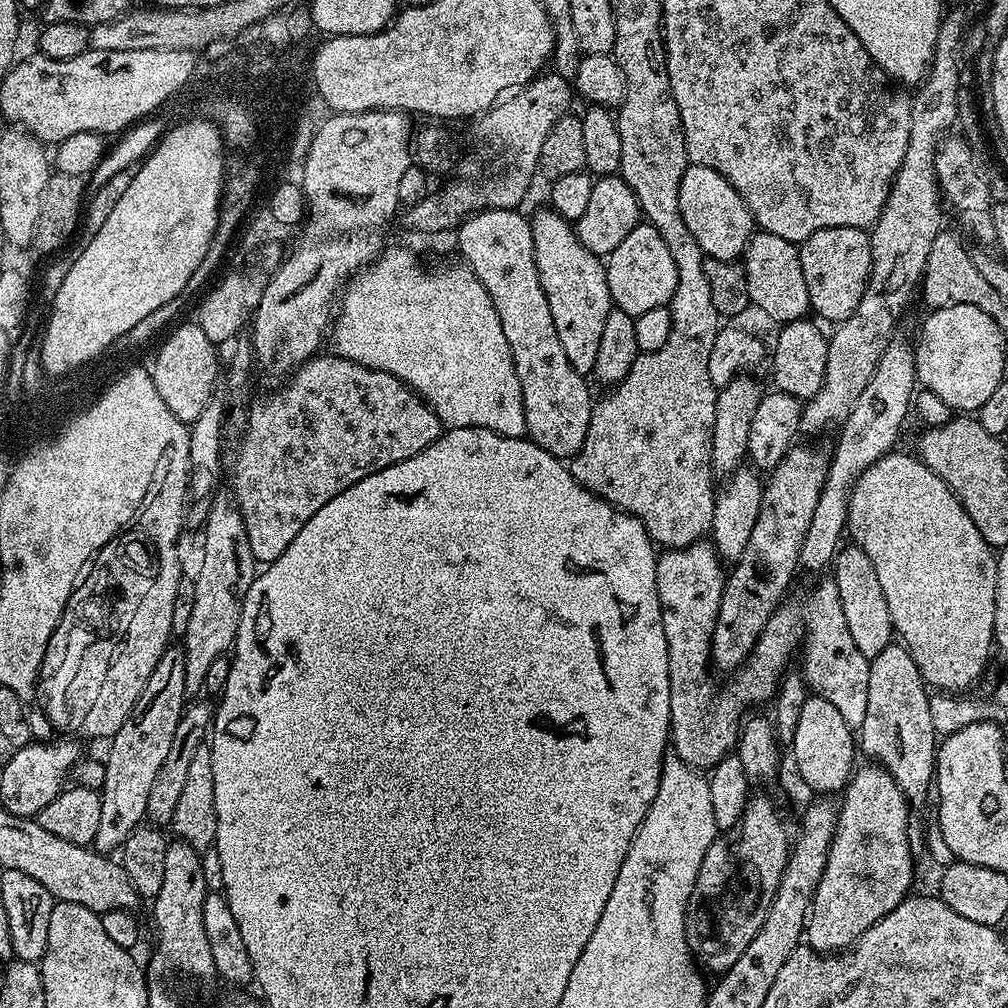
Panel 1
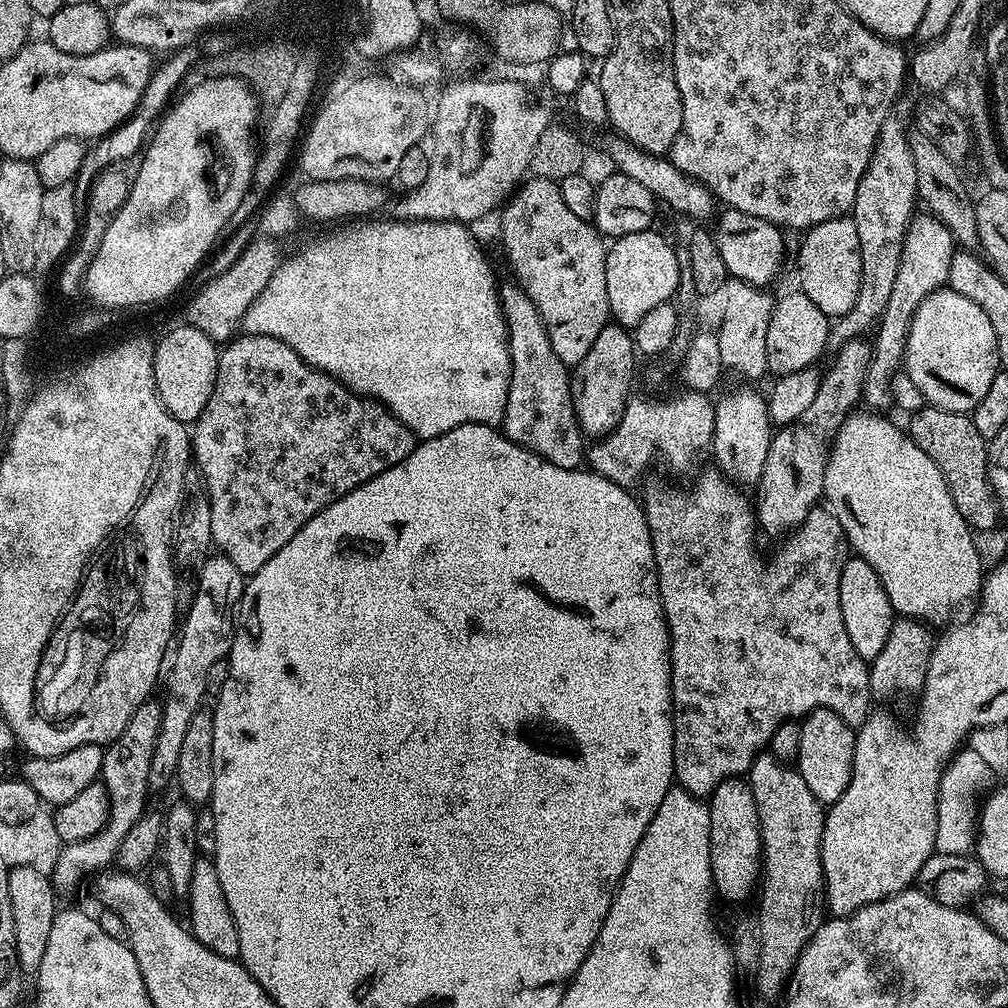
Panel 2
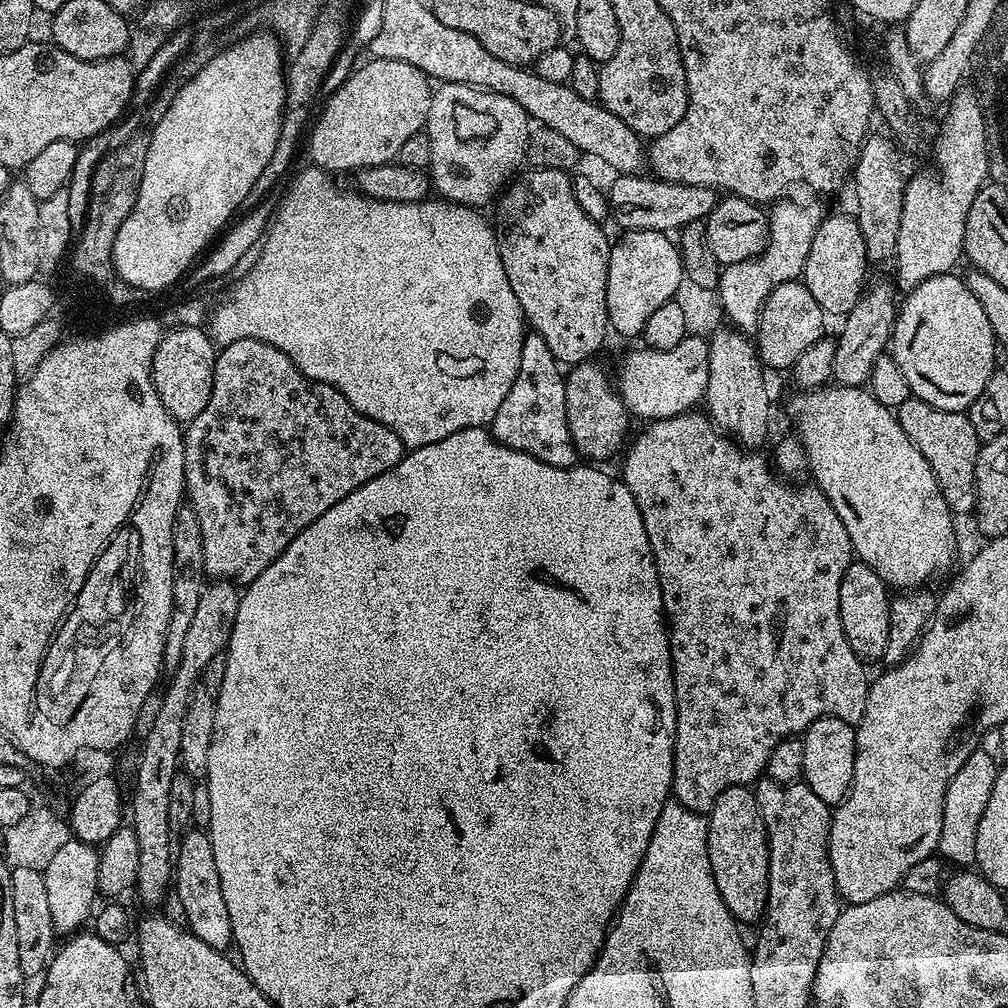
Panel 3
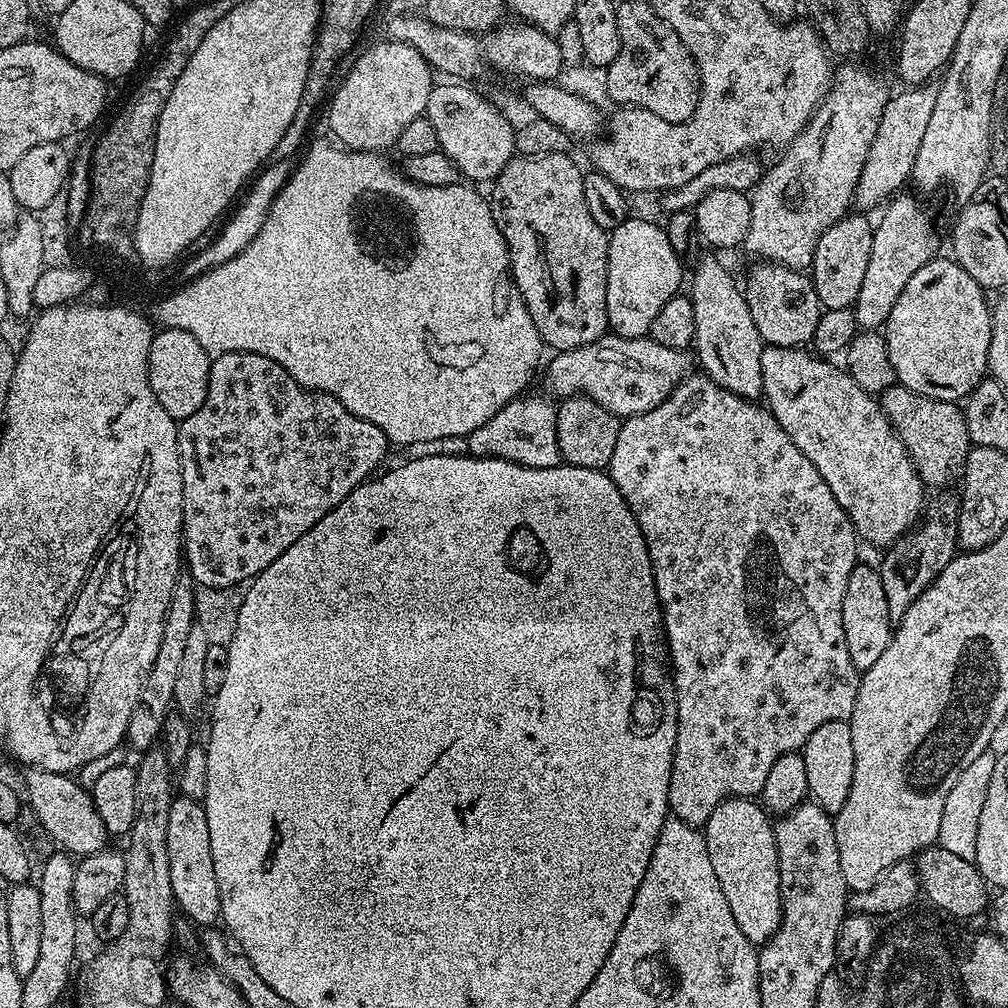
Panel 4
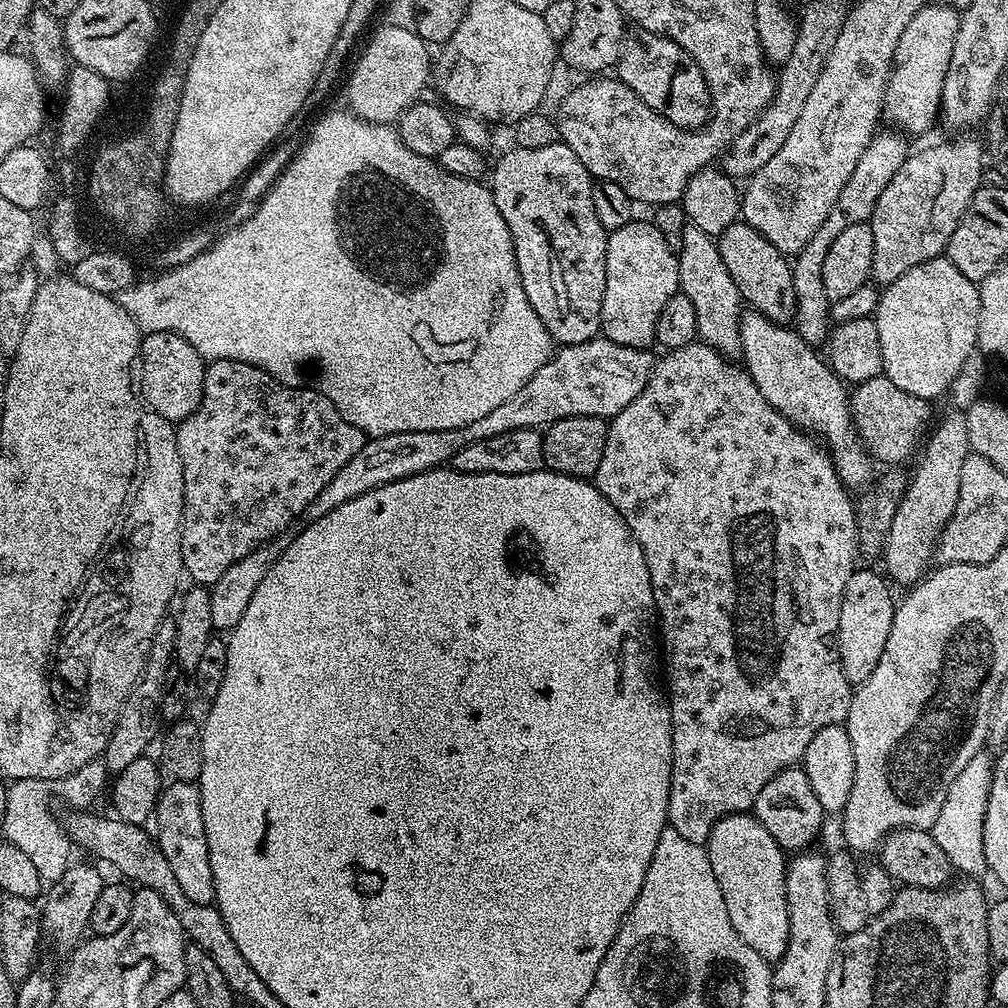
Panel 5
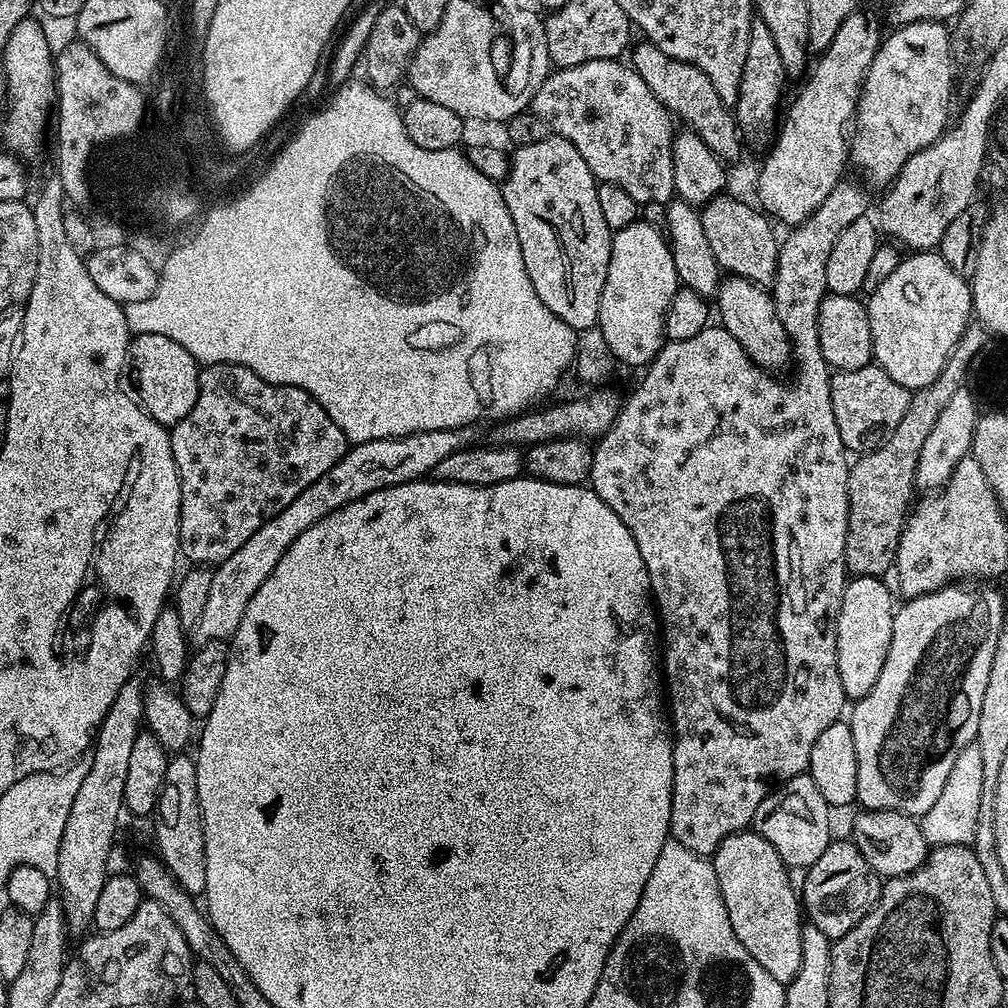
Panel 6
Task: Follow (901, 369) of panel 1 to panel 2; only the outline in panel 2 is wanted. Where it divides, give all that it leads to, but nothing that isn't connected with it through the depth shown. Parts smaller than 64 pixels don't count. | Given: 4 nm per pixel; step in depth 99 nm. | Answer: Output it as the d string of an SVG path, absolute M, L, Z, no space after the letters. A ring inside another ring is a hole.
M920 214L915 217L904 239L898 278L894 278L894 291L890 294L890 302L886 302L886 310L880 315L880 323L874 329L876 340L871 341L872 357L864 379L862 404L863 407L868 407L865 409L882 410L878 408L893 407L892 381L896 379L904 362L904 351L910 326L914 322L914 314L930 294L940 291L947 285L953 251L954 241L950 230L942 221L931 214Z

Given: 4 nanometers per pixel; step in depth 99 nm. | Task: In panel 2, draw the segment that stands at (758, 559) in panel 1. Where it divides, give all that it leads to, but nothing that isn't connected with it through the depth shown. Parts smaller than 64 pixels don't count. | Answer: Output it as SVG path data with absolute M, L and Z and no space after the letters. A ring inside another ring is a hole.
M860 340L849 341L836 353L836 362L820 377L820 389L814 394L814 402L810 402L806 414L802 414L799 420L793 424L785 424L773 435L770 442L770 450L766 454L766 466L762 466L762 478L755 485L756 504L754 502L754 520L768 536L780 536L791 533L800 527L813 508L821 503L824 495L824 479L826 478L826 466L832 453L832 446L836 442L836 435L842 430L846 418L853 415L855 404L861 403L864 395L864 379L868 363L872 357L871 343Z

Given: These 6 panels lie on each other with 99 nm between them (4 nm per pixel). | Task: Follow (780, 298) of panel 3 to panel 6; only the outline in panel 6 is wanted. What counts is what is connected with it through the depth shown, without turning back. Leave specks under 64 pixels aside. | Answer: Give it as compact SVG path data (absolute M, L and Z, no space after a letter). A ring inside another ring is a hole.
M728 195L715 196L710 203L699 209L702 231L705 232L706 239L710 242L710 250L714 250L714 258L720 263L720 267L725 273L741 276L761 286L771 285L772 281L776 279L776 263L780 253L778 235L776 236L775 230L772 229L773 221L759 207L751 208L746 201Z

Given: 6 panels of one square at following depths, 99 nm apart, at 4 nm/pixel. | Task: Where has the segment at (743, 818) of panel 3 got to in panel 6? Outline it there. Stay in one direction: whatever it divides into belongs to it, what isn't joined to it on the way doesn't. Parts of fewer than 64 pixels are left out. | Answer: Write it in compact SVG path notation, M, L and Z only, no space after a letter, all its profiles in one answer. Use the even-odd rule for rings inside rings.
M754 830L730 834L720 843L718 850L712 853L710 859L714 866L714 874L718 874L718 886L722 890L722 902L726 902L726 914L730 914L730 926L734 926L734 934L738 934L738 942L742 942L742 946L746 946L746 951L754 957L754 962L758 962L758 966L762 966L762 970L766 970L766 974L773 976L779 984L788 985L794 978L794 974L798 974L798 966L802 966L802 930L805 925L805 921L802 919L802 900L798 895L797 885L796 888L792 885L793 873L788 865L782 862L782 858L778 858L778 850L774 850L774 846L770 846L770 842L766 842L766 838L762 838Z

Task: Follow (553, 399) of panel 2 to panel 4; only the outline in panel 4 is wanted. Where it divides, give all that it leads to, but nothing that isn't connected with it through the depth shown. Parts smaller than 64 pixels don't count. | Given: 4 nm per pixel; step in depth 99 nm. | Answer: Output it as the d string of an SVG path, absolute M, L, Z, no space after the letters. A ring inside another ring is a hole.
M528 395L517 396L515 400L502 406L502 410L498 410L498 414L490 418L490 422L482 422L478 430L469 434L466 438L467 455L509 460L527 468L559 468L562 461L556 429L557 405L547 395L544 395L545 397Z

